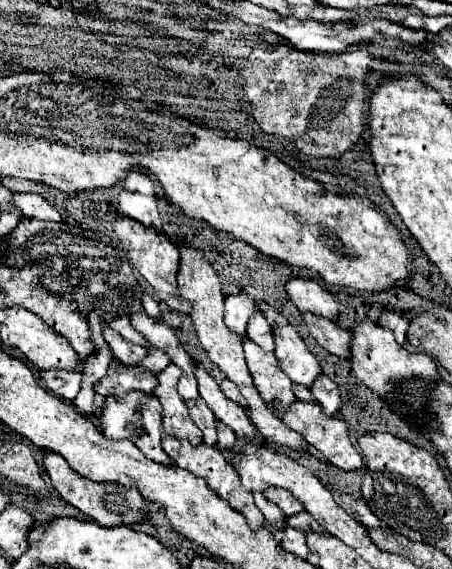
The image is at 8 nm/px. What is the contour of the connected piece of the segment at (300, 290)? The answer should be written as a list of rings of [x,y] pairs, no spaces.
[[[294,277],[284,283],[284,289],[300,311],[310,311],[310,313],[322,315],[326,319],[338,317],[338,305],[336,305],[332,293],[322,289],[316,281]]]

